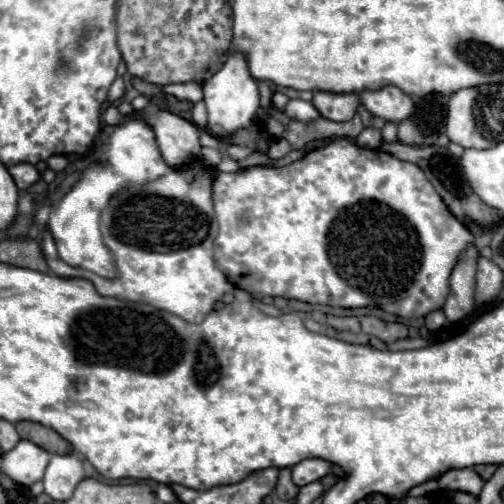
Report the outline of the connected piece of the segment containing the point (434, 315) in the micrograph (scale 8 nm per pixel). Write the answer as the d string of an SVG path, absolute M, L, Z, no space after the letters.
M434 310L434 312L430 312L426 316L426 328L432 330L432 332L434 330L440 330L444 324L446 324L446 316L444 316L442 310Z

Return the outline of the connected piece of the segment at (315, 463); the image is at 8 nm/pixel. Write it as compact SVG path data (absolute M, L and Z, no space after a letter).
M308 458L308 460L302 460L296 466L292 466L292 482L302 488L310 482L316 482L316 480L324 478L328 470L330 470L330 464L326 460Z

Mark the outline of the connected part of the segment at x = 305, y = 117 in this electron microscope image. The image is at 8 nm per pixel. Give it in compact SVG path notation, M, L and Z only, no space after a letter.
M300 98L290 100L290 102L286 104L286 108L284 108L284 114L286 114L288 118L300 120L300 122L310 122L310 120L316 120L316 118L320 116L312 102L304 102L304 100L300 100Z

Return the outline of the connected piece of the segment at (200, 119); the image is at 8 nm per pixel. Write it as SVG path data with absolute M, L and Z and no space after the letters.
M196 102L194 104L194 108L192 108L192 120L194 120L194 124L198 126L198 128L206 128L206 106L204 106L204 102Z

